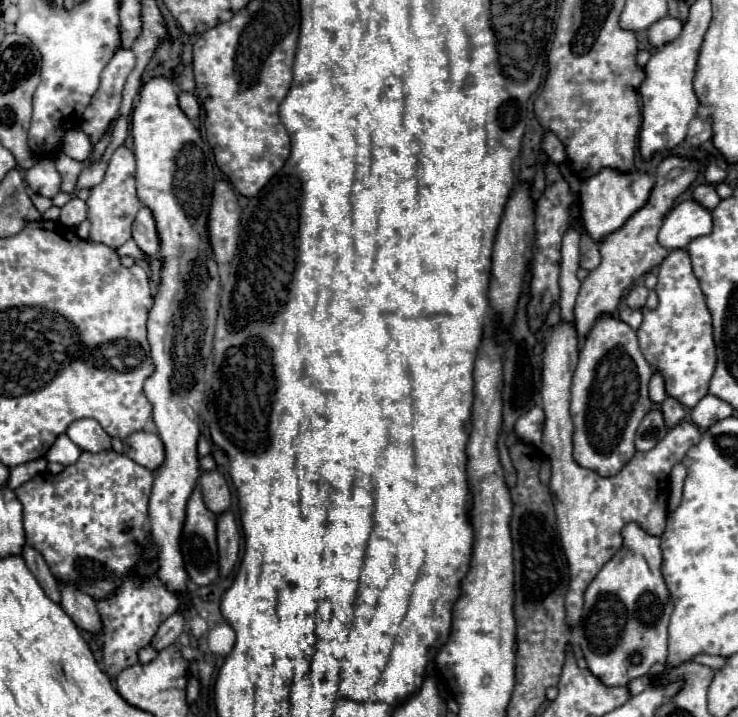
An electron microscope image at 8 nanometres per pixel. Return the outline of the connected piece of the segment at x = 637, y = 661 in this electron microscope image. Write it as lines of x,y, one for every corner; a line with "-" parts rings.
628,523
622,531
624,545
602,567
584,595
584,613
580,625
574,629
588,669
608,687
620,687
650,671
654,663
664,663
668,655
668,619
672,615
672,599
662,579
662,551
660,539
648,535
638,523

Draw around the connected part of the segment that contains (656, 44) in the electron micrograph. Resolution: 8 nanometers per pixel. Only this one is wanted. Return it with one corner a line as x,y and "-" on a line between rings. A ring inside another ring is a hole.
664,17
648,29
648,41
654,49
660,49
662,45
678,39
678,33
682,33
682,23
674,17

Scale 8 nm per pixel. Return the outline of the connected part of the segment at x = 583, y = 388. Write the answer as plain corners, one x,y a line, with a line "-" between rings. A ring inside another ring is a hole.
600,317
592,331
586,337
586,343
580,351
580,361
574,371
572,379
572,401
570,401
570,415
574,423
574,461
580,467
592,469
602,477
614,477
636,453
634,449
634,435
644,419
644,415
652,409
652,401
648,397
648,381
652,377
650,365
644,359
636,331
630,329
626,323
614,317

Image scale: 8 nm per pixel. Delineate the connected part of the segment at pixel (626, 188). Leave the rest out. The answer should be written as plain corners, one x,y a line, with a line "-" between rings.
602,169
580,185
580,221
584,231
594,241
602,241
606,235
618,231
638,209
646,205
652,187
654,179
646,173
618,173
614,169

